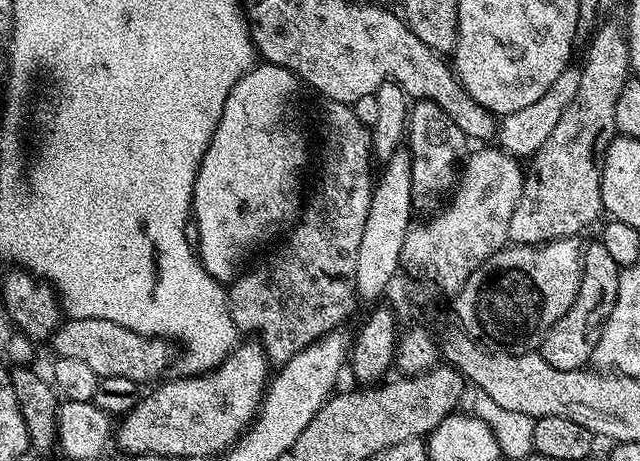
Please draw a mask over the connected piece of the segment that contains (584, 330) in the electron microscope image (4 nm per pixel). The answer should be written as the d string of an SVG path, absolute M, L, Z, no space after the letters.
M592 240L589 246L583 247L578 296L574 296L574 304L570 304L566 316L562 316L562 320L558 320L558 324L546 332L538 351L550 368L583 370L592 362L592 353L618 296L621 269L618 264L614 264L613 258L606 253L606 248L599 240Z

